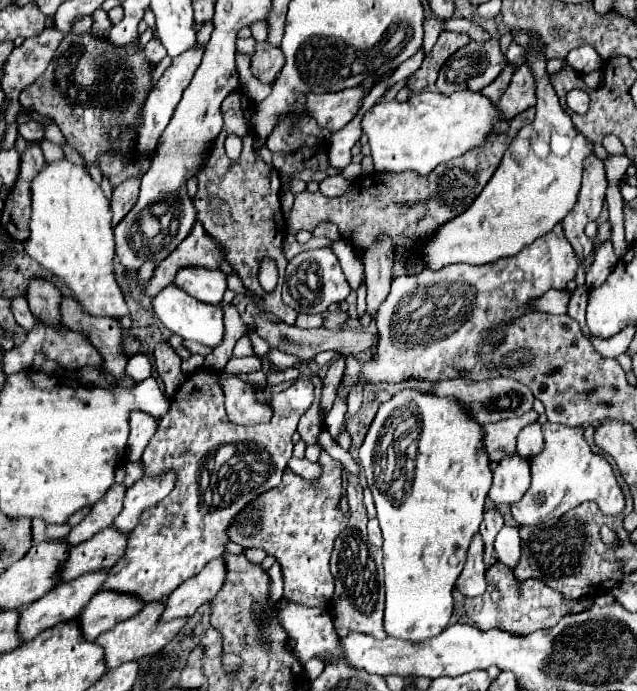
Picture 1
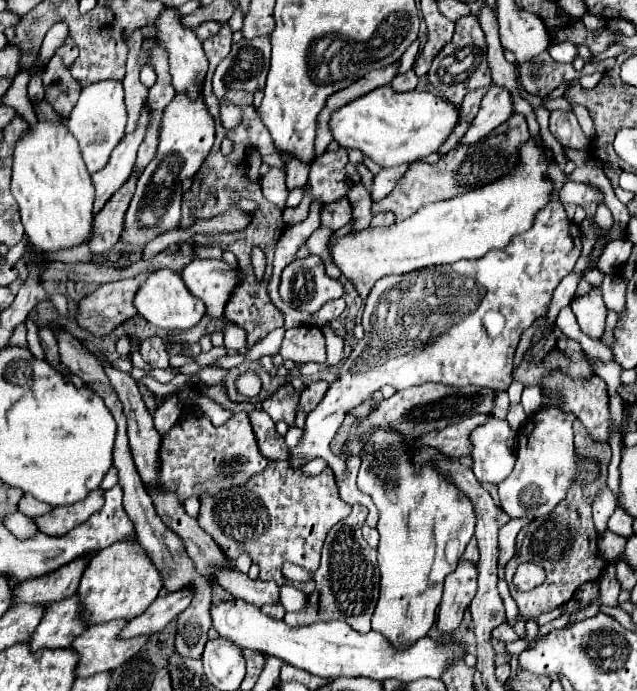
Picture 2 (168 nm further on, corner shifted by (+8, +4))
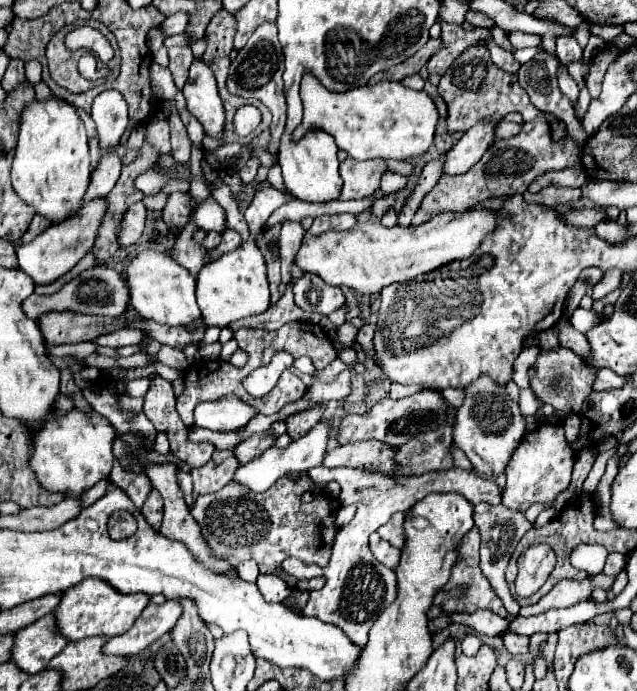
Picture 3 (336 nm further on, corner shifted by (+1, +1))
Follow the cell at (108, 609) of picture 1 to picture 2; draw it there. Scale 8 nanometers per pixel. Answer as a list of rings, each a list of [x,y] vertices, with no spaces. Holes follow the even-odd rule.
[[[69,597],[45,607],[43,619],[37,625],[35,633],[29,637],[27,645],[31,653],[43,647],[67,649],[73,637],[81,635],[81,631],[83,627],[79,627],[79,621],[75,621],[75,597]]]

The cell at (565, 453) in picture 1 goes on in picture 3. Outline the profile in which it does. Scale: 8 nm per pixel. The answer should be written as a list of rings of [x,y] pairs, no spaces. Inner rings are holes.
[[[538,424],[536,430],[524,434],[506,468],[506,488],[502,492],[502,504],[508,510],[522,512],[526,512],[532,504],[552,504],[558,498],[558,494],[568,488],[572,466],[574,452],[562,434],[562,424]]]

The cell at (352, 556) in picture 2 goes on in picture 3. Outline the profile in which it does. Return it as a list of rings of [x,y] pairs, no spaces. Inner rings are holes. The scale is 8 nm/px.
[[[326,466],[312,468],[308,474],[316,484],[326,484],[326,480],[336,480],[341,486],[340,500],[343,497],[345,505],[358,504],[358,512],[350,524],[338,530],[338,538],[334,540],[332,546],[332,558],[324,568],[326,586],[322,590],[310,592],[310,600],[302,610],[302,614],[316,616],[322,622],[340,626],[346,632],[346,636],[358,646],[366,646],[370,626],[374,624],[378,614],[382,614],[382,610],[396,598],[396,574],[394,570],[386,568],[372,556],[368,548],[368,536],[374,530],[378,530],[378,526],[386,524],[394,512],[398,510],[406,512],[410,506],[414,506],[430,492],[458,492],[464,498],[468,498],[472,504],[490,502],[496,506],[502,500],[502,492],[492,480],[482,478],[476,472],[458,470],[458,468],[420,474],[414,478],[390,478],[388,474],[372,474],[364,470],[326,468]]]

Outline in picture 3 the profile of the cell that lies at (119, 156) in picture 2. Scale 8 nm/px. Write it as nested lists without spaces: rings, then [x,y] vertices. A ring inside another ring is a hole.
[[[106,198],[90,200],[88,204],[84,204],[84,210],[80,212],[78,218],[74,218],[66,224],[48,226],[30,244],[22,244],[18,248],[20,268],[34,280],[34,284],[52,284],[56,278],[70,272],[92,250],[104,216],[106,216]]]

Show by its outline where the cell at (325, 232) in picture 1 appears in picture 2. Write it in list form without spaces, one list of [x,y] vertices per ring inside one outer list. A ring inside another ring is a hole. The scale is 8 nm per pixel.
[[[341,199],[339,203],[329,203],[321,211],[321,227],[327,227],[331,231],[341,229],[351,221],[351,205],[347,199]]]

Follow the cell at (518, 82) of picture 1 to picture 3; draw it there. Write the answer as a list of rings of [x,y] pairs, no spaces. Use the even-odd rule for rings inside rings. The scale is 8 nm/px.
[[[486,120],[478,122],[478,126],[466,130],[458,144],[448,152],[446,164],[444,164],[444,174],[462,174],[468,172],[486,152],[486,148],[494,142],[496,138],[496,126],[498,122]]]

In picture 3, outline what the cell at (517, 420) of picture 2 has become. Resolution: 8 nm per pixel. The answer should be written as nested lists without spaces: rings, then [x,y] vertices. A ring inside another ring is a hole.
[[[526,388],[526,390],[520,390],[520,410],[522,410],[522,414],[524,416],[532,416],[532,414],[536,414],[536,408],[538,404],[536,404],[536,396],[532,394],[532,390],[530,388]]]

